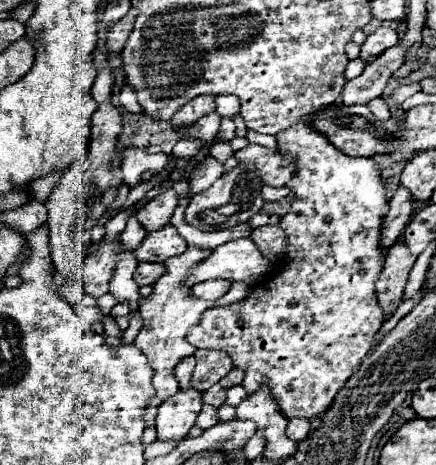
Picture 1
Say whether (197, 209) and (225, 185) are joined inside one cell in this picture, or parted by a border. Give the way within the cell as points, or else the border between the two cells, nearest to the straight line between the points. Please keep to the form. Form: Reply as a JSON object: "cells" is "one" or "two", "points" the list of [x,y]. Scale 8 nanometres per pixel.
{"cells":"one","points":[[216,198]]}

